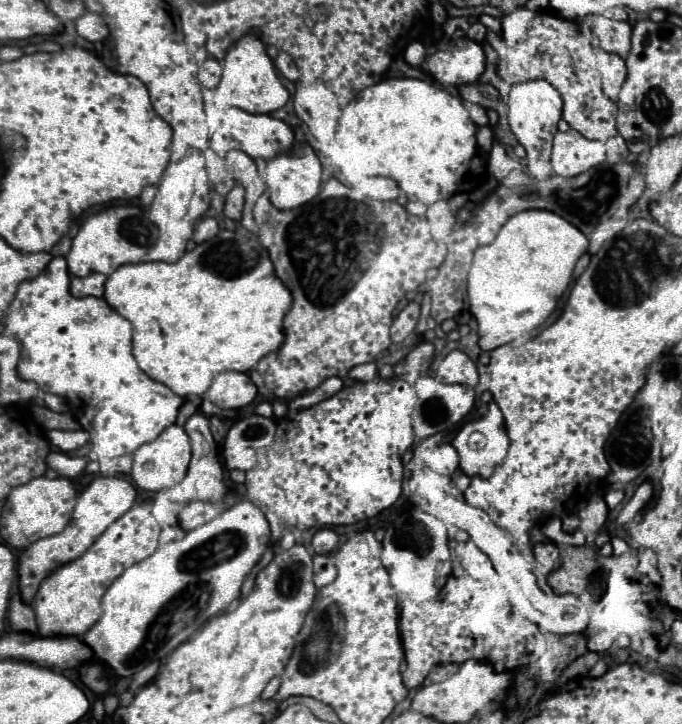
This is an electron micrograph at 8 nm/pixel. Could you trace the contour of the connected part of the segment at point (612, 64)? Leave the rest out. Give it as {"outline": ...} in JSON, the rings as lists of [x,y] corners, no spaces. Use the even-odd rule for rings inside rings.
{"outline":[[[599,52],[599,76],[603,82],[603,92],[617,102],[619,90],[627,78],[627,66],[625,60],[619,58],[617,54],[609,54],[609,52]]]}

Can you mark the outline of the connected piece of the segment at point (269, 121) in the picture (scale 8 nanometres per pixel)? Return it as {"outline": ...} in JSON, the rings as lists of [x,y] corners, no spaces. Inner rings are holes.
{"outline":[[[229,108],[225,112],[223,120],[221,120],[221,126],[215,130],[213,138],[209,140],[209,146],[217,154],[225,154],[229,150],[243,150],[251,158],[269,160],[275,154],[291,150],[293,142],[295,142],[293,140],[293,132],[283,120],[277,120],[273,116],[267,116],[267,114],[249,114],[249,112],[239,110],[239,108]]]}

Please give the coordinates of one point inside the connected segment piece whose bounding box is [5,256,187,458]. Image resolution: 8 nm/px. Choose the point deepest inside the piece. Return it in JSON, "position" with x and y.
{"position":[81,347]}

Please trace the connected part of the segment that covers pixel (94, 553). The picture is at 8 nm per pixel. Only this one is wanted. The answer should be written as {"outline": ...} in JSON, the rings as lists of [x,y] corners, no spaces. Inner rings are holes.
{"outline":[[[151,502],[137,504],[127,514],[123,514],[117,522],[113,522],[97,542],[77,560],[55,568],[39,586],[33,598],[33,610],[37,616],[37,628],[41,636],[83,636],[99,618],[101,618],[101,596],[105,594],[107,586],[127,566],[141,562],[143,558],[151,556],[159,546],[159,524],[151,516]]]}

